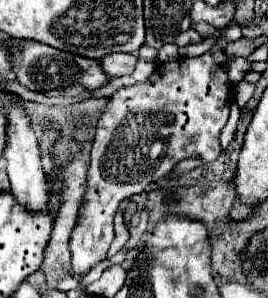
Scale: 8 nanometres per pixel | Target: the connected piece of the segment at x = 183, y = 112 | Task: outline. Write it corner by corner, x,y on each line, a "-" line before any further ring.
218,40
208,52
204,52
202,56
198,58
178,58
174,62
162,62
156,66
156,70
150,74
150,78
146,82
140,82
140,84
132,84
132,86
124,86
120,88
118,92
112,94
108,106
106,106
106,112
100,116
98,120
98,126
96,126
96,136
94,136
94,144
92,144
92,154
90,154
90,168
88,168
88,176
86,176
86,194
82,198
82,204
80,204
80,214
78,214
78,220
76,220
76,226
70,234
70,252
72,252
72,268
74,272
88,272
90,268
94,268
98,262
102,262
106,258
106,252
114,240
114,214
118,210
118,204
126,198
132,198
134,194
140,194
150,182
156,182
164,176
168,176
172,172
172,168
184,160
184,158
200,158
204,162
212,162
220,156
220,142
218,142
218,136
220,136
220,130
224,128
224,124
228,122
228,114
230,114
230,106
232,106
232,88
230,88
230,82
228,82
228,66
234,58
226,56
224,48
226,48
228,40

